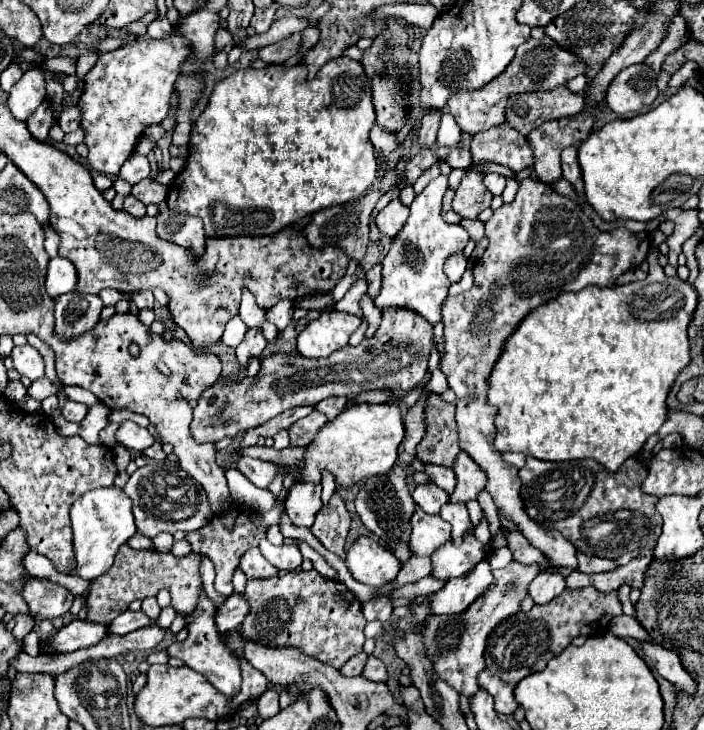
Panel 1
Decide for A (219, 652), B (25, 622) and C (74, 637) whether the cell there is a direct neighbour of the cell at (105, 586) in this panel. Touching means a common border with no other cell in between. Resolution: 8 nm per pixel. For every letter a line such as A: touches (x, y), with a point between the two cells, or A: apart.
A: touches (197, 603)
B: apart
C: touches (98, 622)

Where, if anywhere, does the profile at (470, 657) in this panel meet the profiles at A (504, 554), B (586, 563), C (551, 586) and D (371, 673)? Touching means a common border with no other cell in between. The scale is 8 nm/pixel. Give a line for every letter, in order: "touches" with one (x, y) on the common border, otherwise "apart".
A: touches (504, 566)
B: apart
C: touches (530, 582)
D: apart

